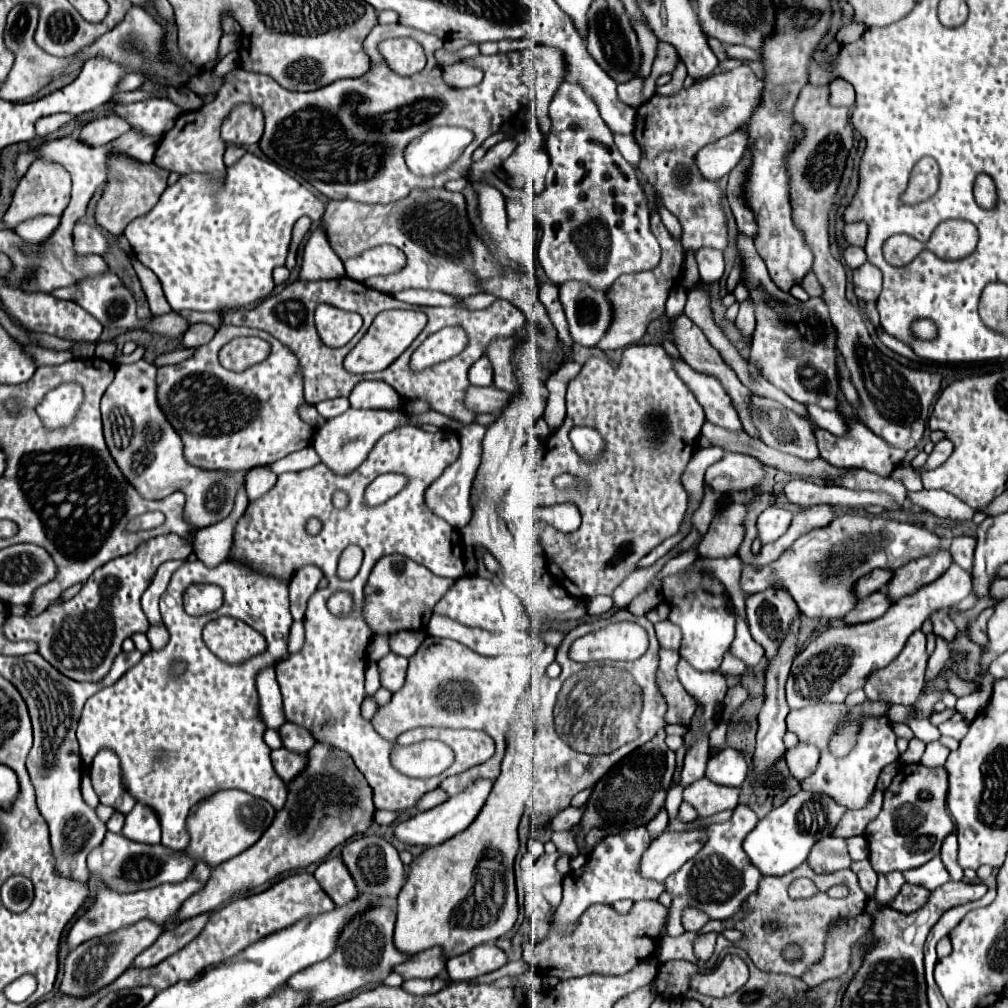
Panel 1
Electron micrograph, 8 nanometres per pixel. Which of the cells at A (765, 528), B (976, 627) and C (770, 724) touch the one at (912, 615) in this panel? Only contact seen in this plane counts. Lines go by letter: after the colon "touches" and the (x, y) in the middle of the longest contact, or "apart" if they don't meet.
A: apart
B: apart
C: touches (786, 681)

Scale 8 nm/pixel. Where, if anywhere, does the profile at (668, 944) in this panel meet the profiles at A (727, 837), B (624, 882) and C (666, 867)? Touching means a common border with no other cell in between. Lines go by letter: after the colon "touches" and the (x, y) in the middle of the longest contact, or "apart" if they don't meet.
A: touches (673, 936)
B: apart
C: apart

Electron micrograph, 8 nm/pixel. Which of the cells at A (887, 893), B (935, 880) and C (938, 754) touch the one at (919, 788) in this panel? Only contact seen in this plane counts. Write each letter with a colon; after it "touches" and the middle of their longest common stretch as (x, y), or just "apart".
A: touches (890, 872)
B: touches (922, 865)
C: touches (931, 766)

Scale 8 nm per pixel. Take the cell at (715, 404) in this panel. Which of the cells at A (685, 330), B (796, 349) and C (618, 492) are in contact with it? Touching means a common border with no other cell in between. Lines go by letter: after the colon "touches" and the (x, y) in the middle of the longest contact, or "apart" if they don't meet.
A: touches (722, 388)
B: apart
C: touches (690, 390)

